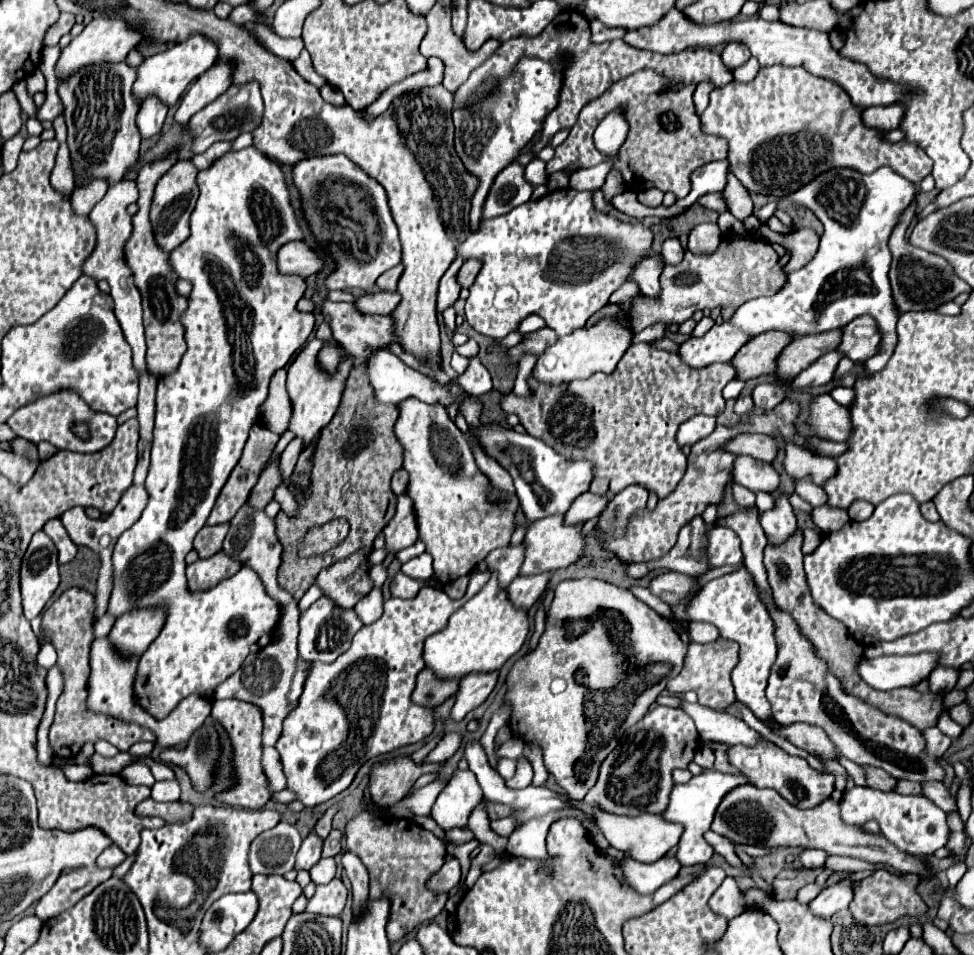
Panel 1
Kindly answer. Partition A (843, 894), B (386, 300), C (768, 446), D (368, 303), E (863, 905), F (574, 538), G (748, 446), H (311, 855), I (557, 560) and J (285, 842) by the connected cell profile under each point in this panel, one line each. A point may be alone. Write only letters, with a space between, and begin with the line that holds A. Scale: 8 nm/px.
A
B D
C G
E
F I
H
J

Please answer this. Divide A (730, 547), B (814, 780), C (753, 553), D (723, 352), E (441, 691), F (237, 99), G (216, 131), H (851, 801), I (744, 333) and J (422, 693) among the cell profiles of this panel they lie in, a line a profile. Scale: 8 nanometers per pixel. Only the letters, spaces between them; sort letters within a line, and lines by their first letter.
A
B
C
D I
E J
F G
H

